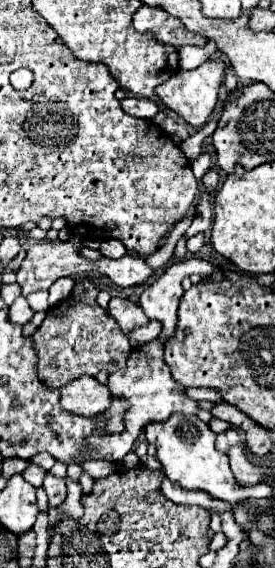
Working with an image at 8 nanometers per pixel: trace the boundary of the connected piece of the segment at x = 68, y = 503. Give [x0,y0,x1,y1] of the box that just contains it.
[48,478,84,528]

